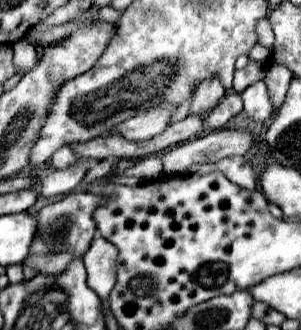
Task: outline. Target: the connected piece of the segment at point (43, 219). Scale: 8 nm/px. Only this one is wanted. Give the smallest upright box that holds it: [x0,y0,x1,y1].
[22,193,104,275]

